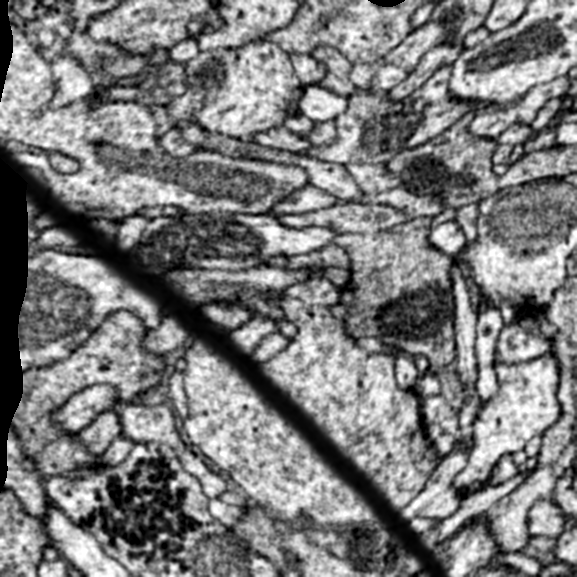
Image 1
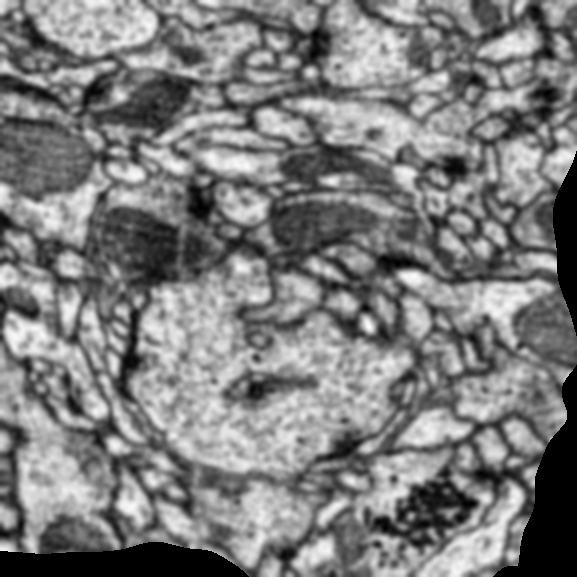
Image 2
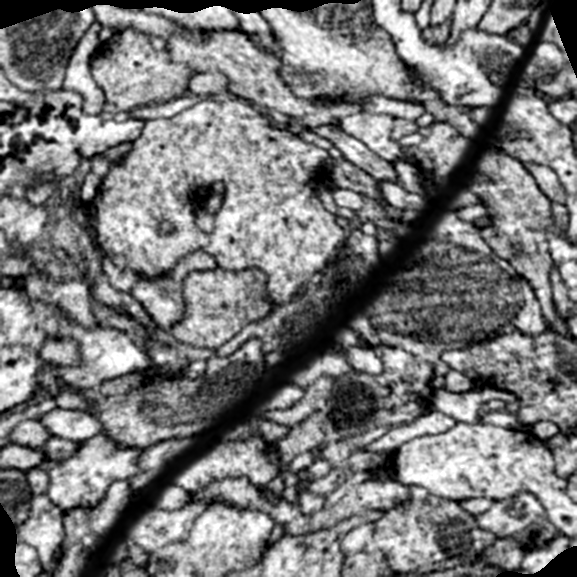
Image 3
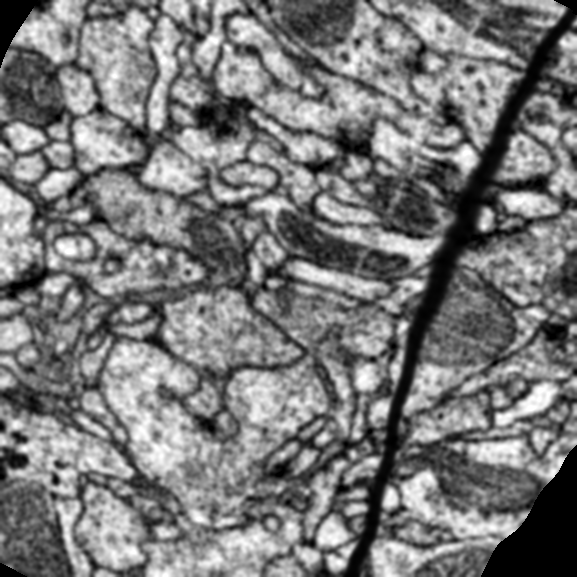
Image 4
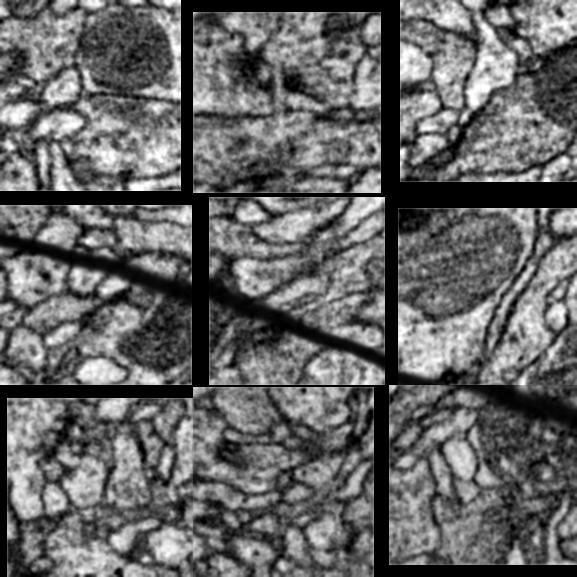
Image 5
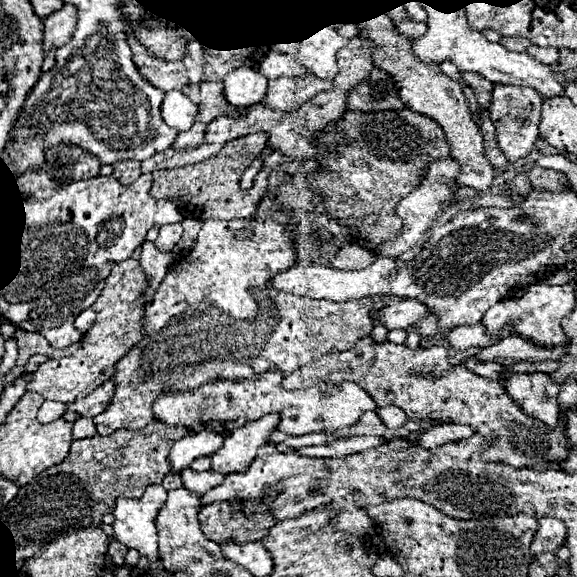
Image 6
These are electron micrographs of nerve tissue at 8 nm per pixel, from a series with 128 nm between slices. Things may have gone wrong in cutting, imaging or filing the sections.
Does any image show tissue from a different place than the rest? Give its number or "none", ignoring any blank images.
none

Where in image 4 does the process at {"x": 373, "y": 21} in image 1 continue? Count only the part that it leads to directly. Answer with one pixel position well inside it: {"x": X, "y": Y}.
{"x": 431, "y": 62}

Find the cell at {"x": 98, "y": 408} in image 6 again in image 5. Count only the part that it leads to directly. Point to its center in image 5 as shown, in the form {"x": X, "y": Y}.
{"x": 565, "y": 221}

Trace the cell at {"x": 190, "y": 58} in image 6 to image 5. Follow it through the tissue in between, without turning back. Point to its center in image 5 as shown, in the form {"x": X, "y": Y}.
{"x": 441, "y": 469}

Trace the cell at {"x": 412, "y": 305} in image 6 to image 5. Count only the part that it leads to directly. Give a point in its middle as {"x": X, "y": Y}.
{"x": 299, "y": 291}

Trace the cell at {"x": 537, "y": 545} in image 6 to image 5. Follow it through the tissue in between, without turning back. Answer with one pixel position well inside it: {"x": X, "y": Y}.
{"x": 58, "y": 93}

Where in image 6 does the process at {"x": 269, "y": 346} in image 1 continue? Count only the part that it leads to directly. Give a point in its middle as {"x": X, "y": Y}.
{"x": 369, "y": 161}

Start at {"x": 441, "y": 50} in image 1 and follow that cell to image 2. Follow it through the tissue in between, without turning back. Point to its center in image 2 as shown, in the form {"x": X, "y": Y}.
{"x": 168, "y": 2}

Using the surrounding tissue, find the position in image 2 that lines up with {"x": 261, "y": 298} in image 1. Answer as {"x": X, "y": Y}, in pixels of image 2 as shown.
{"x": 297, "y": 219}

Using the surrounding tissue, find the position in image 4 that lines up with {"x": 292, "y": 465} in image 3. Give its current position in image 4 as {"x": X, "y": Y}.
{"x": 357, "y": 150}

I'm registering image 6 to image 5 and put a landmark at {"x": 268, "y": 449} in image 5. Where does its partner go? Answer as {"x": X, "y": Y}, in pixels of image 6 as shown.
{"x": 358, "y": 149}

